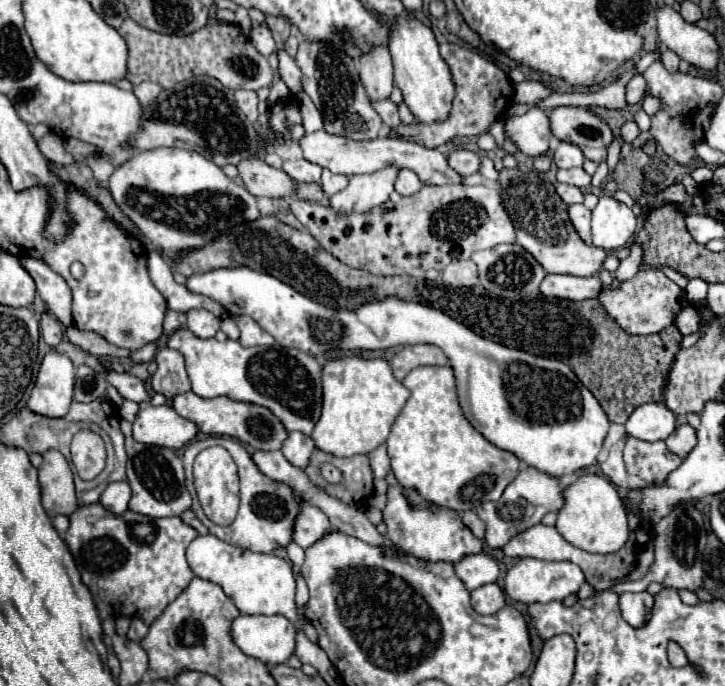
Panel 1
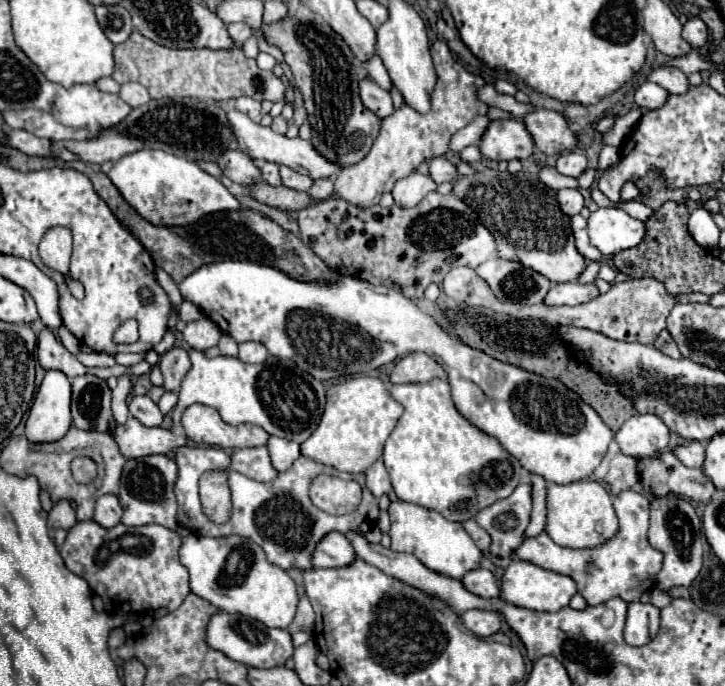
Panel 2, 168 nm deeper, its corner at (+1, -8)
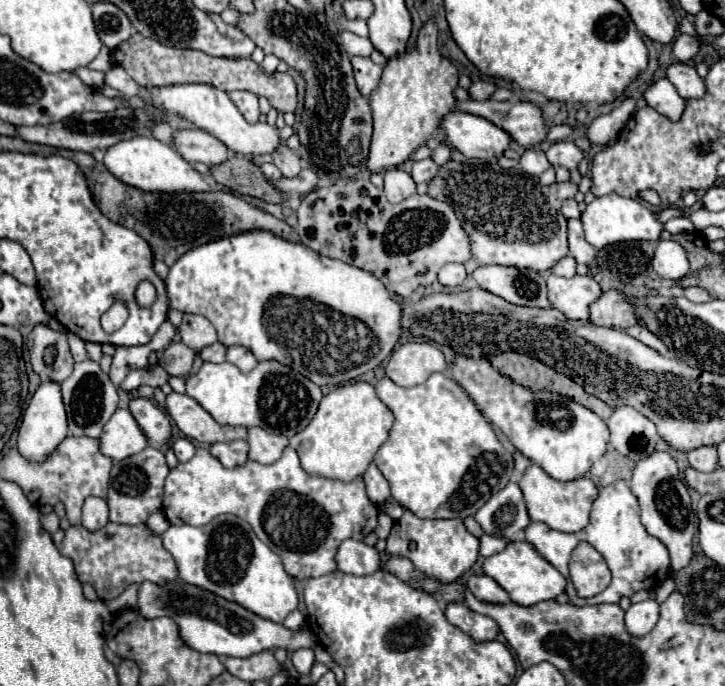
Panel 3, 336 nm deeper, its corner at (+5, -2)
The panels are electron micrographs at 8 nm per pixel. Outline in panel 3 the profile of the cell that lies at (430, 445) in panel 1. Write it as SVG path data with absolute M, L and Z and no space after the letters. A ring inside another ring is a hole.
M431 374L427 382L403 388L391 378L381 378L375 386L377 398L393 412L395 422L389 440L375 454L375 464L391 486L391 496L419 518L469 518L499 490L513 474L513 456L503 446L491 424L477 410L465 390L447 374Z

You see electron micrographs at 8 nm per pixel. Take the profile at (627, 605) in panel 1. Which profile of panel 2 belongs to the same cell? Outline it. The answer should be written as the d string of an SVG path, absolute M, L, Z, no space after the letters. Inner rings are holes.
M631 602L627 606L627 622L625 622L625 642L631 646L645 646L651 642L649 626L655 626L655 632L659 628L659 608L653 604L643 602Z

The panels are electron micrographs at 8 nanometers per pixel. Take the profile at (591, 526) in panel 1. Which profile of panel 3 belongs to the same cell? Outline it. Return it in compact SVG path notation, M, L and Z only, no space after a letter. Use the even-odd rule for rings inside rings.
M531 464L519 480L519 488L525 496L527 512L533 522L545 522L559 532L579 532L587 526L591 504L597 496L597 486L589 478L577 478L571 482L559 482L543 472L537 464Z

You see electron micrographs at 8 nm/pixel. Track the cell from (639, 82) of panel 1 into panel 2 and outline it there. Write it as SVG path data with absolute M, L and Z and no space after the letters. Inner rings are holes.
M645 82L637 88L635 92L635 102L639 108L643 110L655 110L659 106L663 106L663 102L667 100L667 90L663 90L659 84L653 82Z

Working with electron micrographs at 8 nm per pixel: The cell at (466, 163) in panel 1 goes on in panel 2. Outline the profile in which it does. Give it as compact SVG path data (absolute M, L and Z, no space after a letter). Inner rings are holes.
M439 156L439 158L433 158L433 160L431 160L431 164L429 164L429 176L431 176L437 184L459 180L459 172L457 172L455 164L451 164L445 156Z

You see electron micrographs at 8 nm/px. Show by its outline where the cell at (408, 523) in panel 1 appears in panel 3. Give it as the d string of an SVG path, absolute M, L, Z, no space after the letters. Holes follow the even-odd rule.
M405 510L403 518L393 526L387 538L385 552L391 556L409 558L413 566L429 578L439 582L455 582L477 562L479 538L467 532L463 520L421 520L413 512Z

